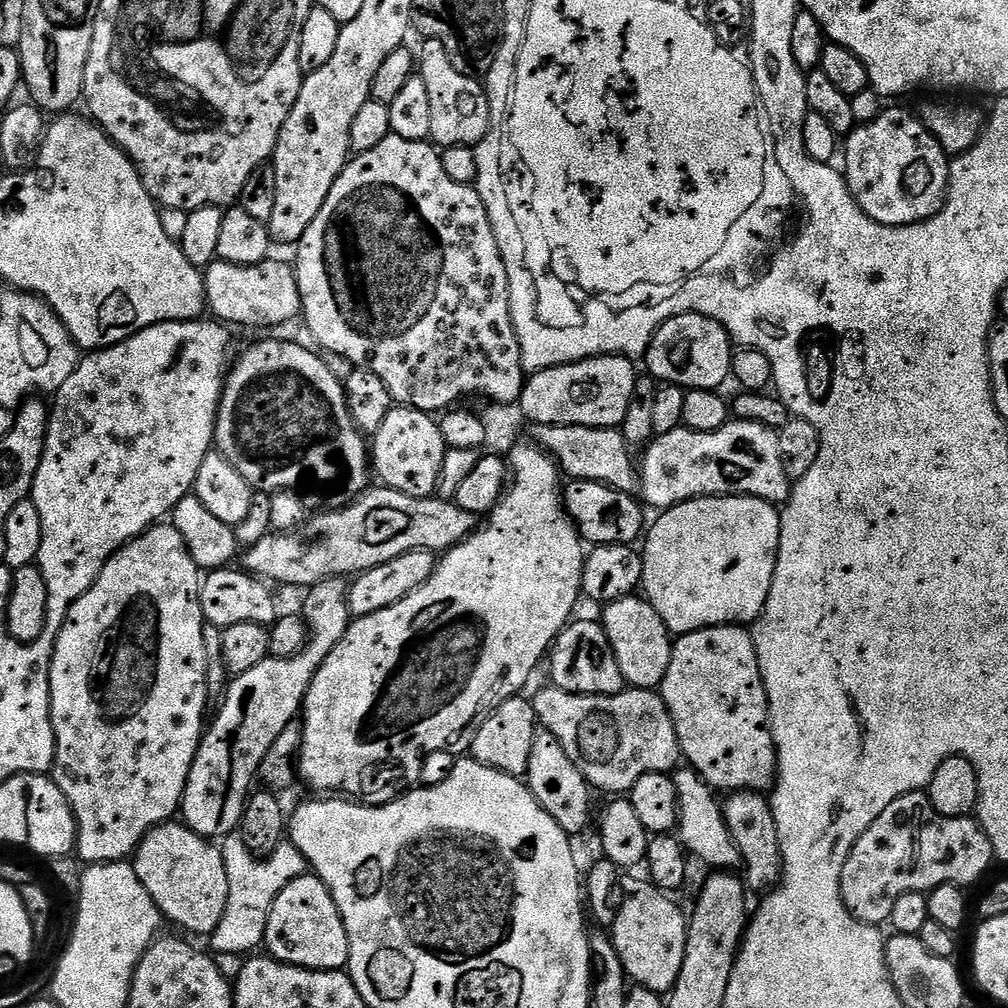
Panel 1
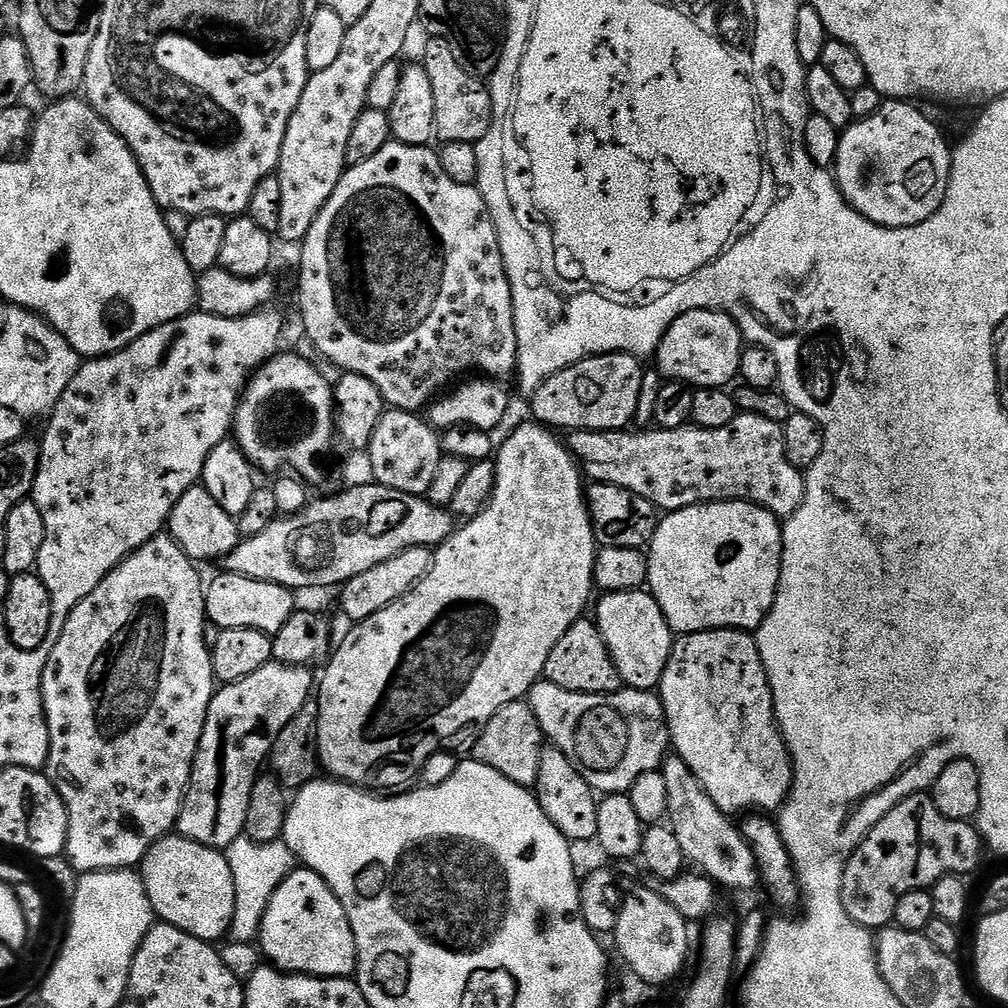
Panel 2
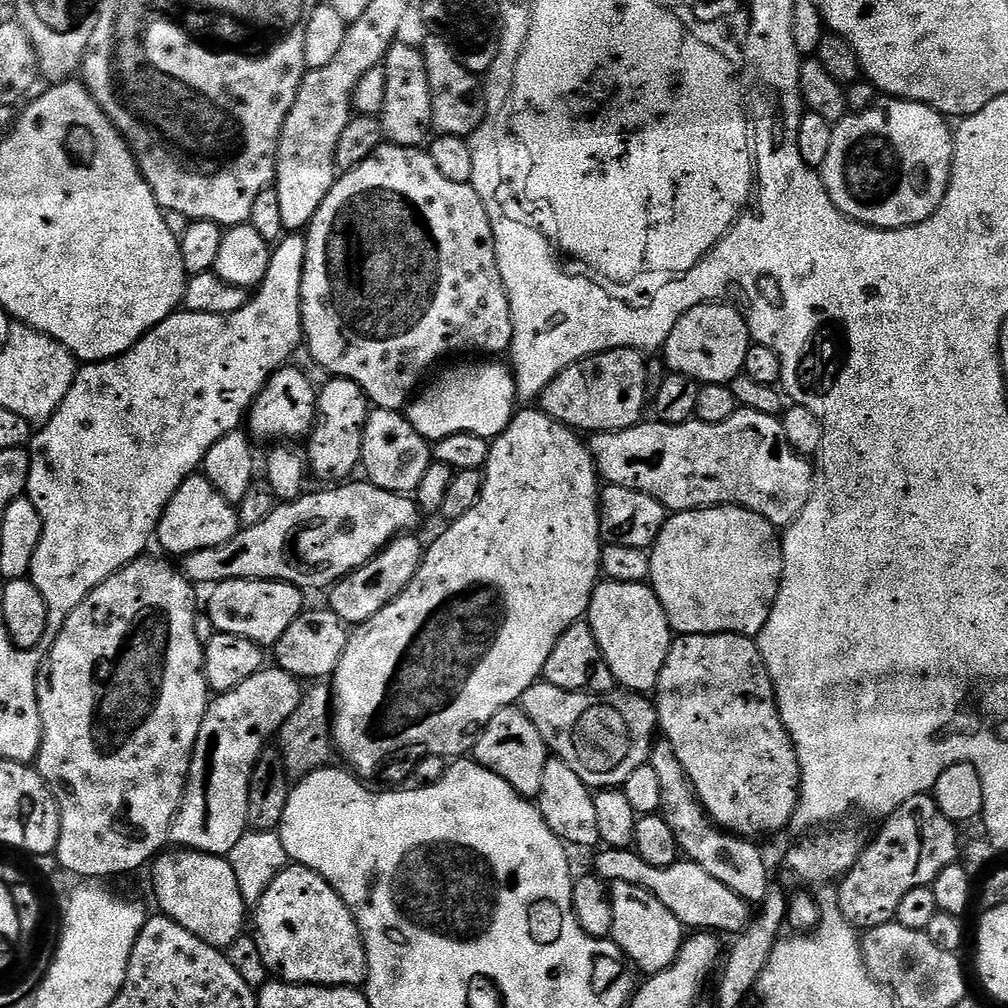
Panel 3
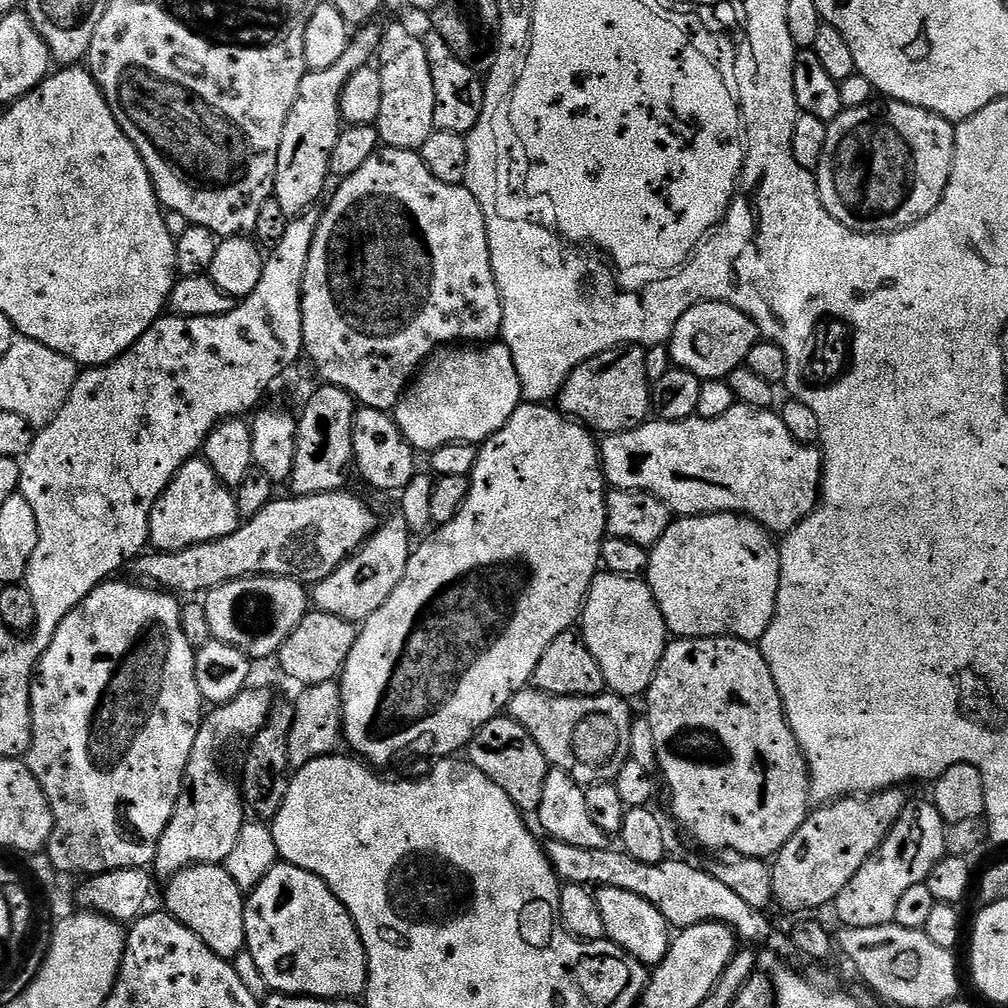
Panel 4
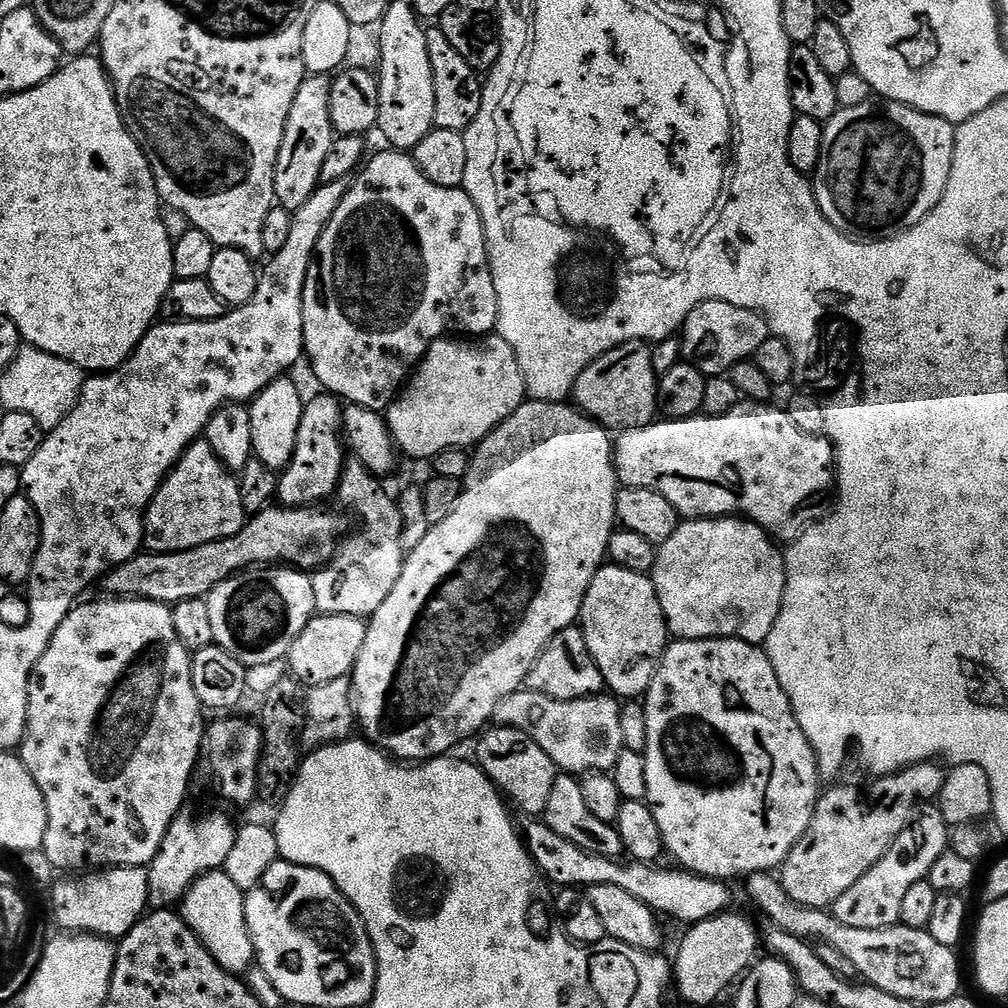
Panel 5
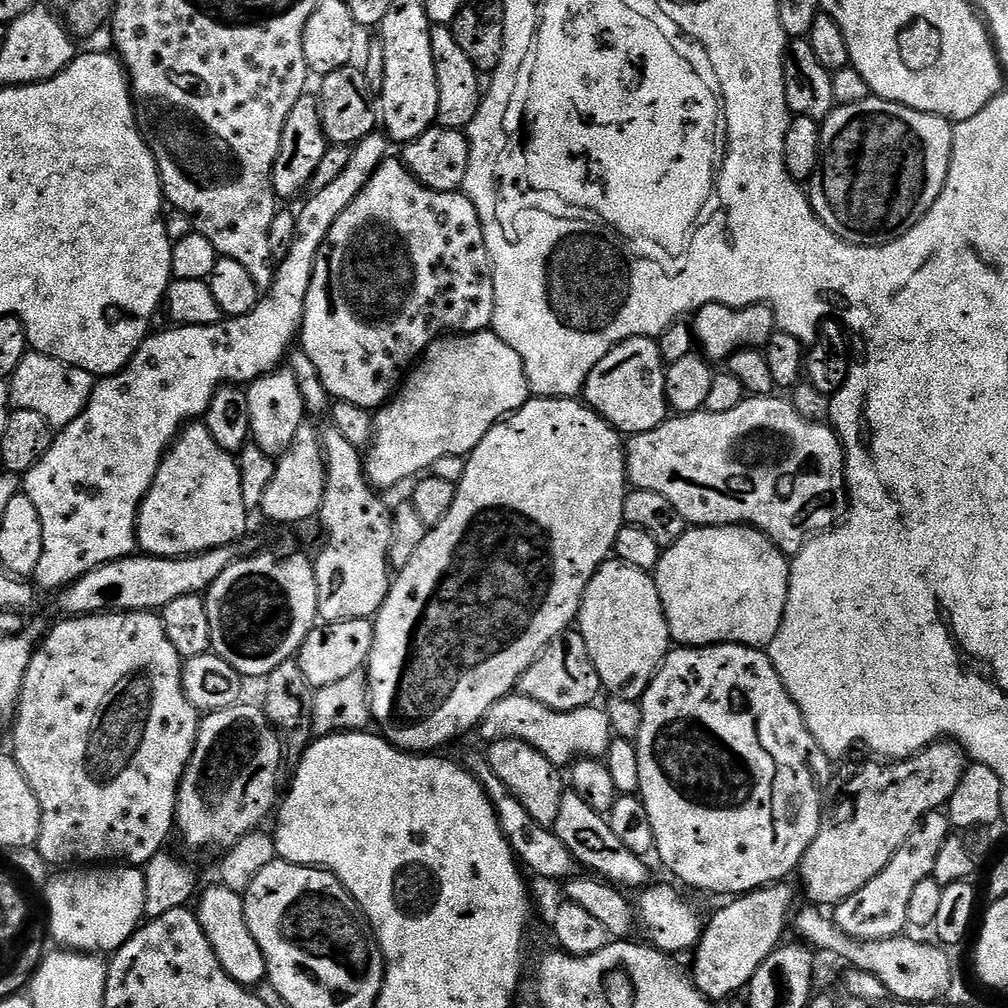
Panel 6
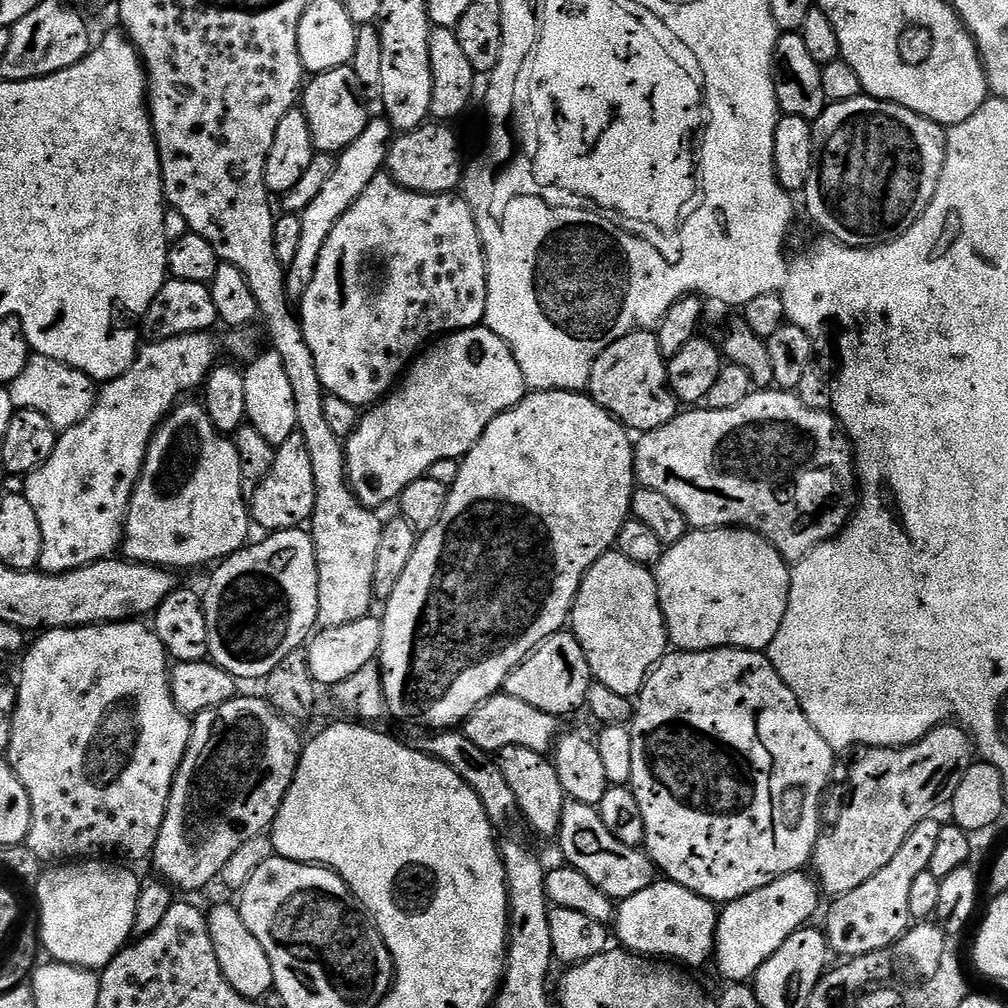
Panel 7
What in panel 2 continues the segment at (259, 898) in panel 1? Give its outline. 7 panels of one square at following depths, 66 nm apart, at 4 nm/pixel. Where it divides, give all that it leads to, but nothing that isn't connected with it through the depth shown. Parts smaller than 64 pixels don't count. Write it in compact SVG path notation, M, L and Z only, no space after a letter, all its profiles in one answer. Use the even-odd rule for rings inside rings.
M246 835L239 836L225 849L225 856L230 865L230 872L234 879L234 917L231 923L229 939L236 943L253 943L260 935L262 918L265 916L266 906L273 897L274 890L294 870L296 859L287 843L278 839L273 843L256 843Z

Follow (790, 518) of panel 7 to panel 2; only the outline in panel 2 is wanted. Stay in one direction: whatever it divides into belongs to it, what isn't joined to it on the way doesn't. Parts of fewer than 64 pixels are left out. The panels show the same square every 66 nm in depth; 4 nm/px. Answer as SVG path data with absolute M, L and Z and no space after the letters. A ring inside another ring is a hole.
M737 414L734 418L734 422L730 422L728 428L719 428L718 430L685 426L683 428L656 428L655 430L636 430L640 432L632 431L633 430L621 430L618 432L573 432L567 437L566 445L569 452L575 457L576 463L580 465L583 475L587 477L589 481L597 484L622 486L622 490L630 490L634 494L646 498L657 510L663 510L665 513L676 512L679 508L689 508L695 504L711 504L718 500L745 500L751 504L762 505L762 507L773 512L778 518L787 518L794 514L794 510L798 510L798 506L802 506L805 473L801 471L801 469L795 468L786 458L783 427L774 422L770 422L766 418Z

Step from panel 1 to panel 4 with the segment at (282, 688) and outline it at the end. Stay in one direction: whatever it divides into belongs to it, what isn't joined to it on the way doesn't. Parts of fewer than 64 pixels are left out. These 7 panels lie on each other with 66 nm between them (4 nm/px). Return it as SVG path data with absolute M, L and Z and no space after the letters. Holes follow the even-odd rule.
M249 686L238 698L213 707L205 715L186 766L184 789L168 828L158 841L154 865L157 877L171 878L195 864L224 864L230 858L246 823L246 805L241 785L224 773L224 747L235 740L251 741L266 726L273 703L274 697L266 689Z

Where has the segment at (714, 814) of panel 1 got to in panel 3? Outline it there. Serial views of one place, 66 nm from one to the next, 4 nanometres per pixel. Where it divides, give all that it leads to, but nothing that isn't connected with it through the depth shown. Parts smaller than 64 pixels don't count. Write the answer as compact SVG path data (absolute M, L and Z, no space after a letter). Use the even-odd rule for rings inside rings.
M660 738L653 743L650 763L658 773L658 787L662 789L659 815L663 816L670 830L674 830L674 838L681 853L702 866L702 870L707 870L712 877L718 878L718 882L730 886L730 890L734 890L734 894L738 894L750 906L760 905L768 895L770 885L767 866L756 860L756 848L752 845L755 843L751 839L734 836L713 824L668 740Z

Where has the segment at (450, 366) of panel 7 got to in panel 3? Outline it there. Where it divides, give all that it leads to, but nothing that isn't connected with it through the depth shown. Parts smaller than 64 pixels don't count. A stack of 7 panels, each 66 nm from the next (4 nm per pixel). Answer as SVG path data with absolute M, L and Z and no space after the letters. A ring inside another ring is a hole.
M480 363L484 364L460 364L442 373L428 389L425 387L407 405L408 420L424 440L435 442L454 434L478 434L495 438L506 431L517 407L515 404L518 404L516 377L507 363Z

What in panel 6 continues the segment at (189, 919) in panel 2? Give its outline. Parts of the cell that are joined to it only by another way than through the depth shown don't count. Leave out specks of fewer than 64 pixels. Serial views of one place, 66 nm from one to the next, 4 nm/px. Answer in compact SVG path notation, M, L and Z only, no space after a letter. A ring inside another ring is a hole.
M223 886L208 888L199 897L200 905L195 905L194 911L214 954L218 954L218 962L222 962L222 970L234 978L234 982L245 986L256 986L267 977L266 958L254 942L254 934L250 934L246 914L244 913L244 898L241 893Z

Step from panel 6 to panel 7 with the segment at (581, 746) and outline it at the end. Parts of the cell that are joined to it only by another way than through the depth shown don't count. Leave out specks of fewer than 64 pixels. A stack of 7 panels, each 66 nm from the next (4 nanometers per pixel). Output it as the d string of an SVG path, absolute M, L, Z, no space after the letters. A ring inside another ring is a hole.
M497 694L479 704L468 715L462 731L466 738L470 738L470 742L474 742L474 746L482 746L482 750L493 754L506 750L506 746L526 746L526 750L548 754L553 751L558 739L556 724L557 717L542 714L542 710L534 710L534 706L513 696Z

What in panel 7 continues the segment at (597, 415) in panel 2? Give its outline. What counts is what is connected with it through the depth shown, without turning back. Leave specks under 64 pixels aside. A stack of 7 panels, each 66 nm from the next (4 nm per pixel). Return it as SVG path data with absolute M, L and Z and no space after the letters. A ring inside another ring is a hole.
M652 330L631 332L611 344L592 364L586 392L636 434L658 430L678 414L678 401L668 384L668 362L660 352L657 333Z

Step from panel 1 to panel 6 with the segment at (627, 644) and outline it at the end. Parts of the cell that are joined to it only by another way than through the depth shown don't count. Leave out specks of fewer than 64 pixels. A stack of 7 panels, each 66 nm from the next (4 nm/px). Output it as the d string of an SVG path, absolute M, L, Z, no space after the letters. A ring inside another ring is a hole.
M615 558L605 560L594 574L594 578L590 578L580 603L578 630L586 642L586 650L590 650L590 658L594 662L594 670L598 670L603 691L608 692L609 697L617 696L623 700L639 701L643 697L673 643L662 610L662 602L658 598L655 575L638 570Z

